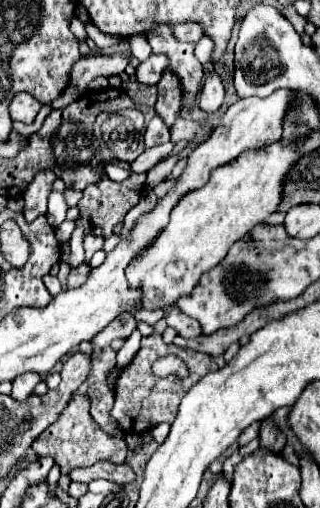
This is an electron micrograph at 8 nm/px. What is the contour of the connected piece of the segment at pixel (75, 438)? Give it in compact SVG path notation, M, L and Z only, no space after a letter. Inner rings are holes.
M75 395L69 405L63 409L63 413L59 415L59 419L49 425L49 429L45 429L35 441L33 441L33 451L43 457L43 455L51 455L55 459L55 463L59 463L61 471L69 473L75 467L89 467L95 461L101 459L111 459L111 461L125 461L127 455L127 445L125 441L121 441L119 437L107 435L91 417L89 413L89 399L85 395Z

